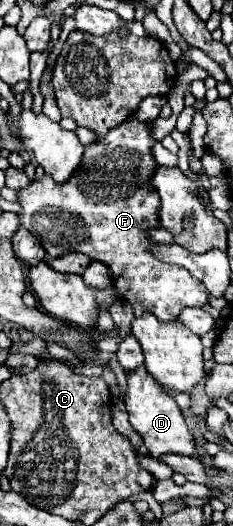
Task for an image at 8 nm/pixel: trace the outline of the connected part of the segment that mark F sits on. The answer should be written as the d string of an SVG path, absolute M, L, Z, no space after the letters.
M135 117L127 119L127 123L121 123L103 139L85 147L79 171L75 171L67 183L55 183L51 177L43 177L41 181L33 181L29 187L17 191L17 203L21 205L19 223L27 227L31 235L37 235L49 259L67 253L85 253L107 265L119 297L131 303L135 315L137 309L143 309L151 311L159 321L173 321L185 307L205 307L207 289L199 279L193 279L187 269L157 261L151 252L152 238L147 231L159 227L159 195L155 195L155 187L151 187L151 175L157 169L157 161L151 153L153 145L153 125L141 123Z

